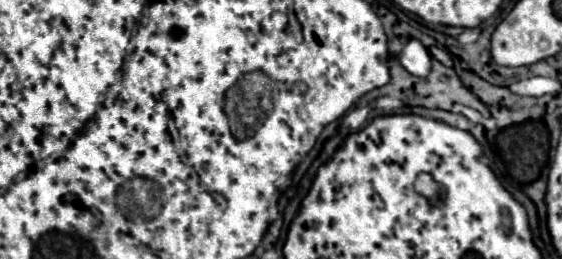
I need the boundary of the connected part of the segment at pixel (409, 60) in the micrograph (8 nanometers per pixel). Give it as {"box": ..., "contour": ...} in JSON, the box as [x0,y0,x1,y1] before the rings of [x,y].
{"box":[398,38,431,76],"contour":[[[411,38],[398,55],[400,64],[413,75],[427,76],[431,70],[431,54],[419,40]]]}

